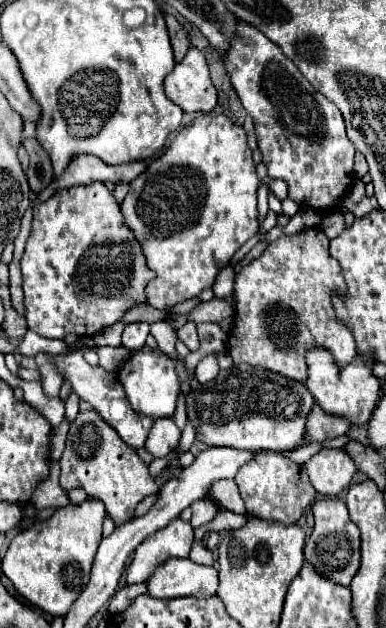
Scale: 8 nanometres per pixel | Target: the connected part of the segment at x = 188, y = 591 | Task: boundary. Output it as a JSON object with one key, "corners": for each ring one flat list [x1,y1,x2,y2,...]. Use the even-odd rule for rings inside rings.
{"corners":[[167,560,145,580,147,594,169,600,181,596,207,598,217,592,217,570,191,560]]}

